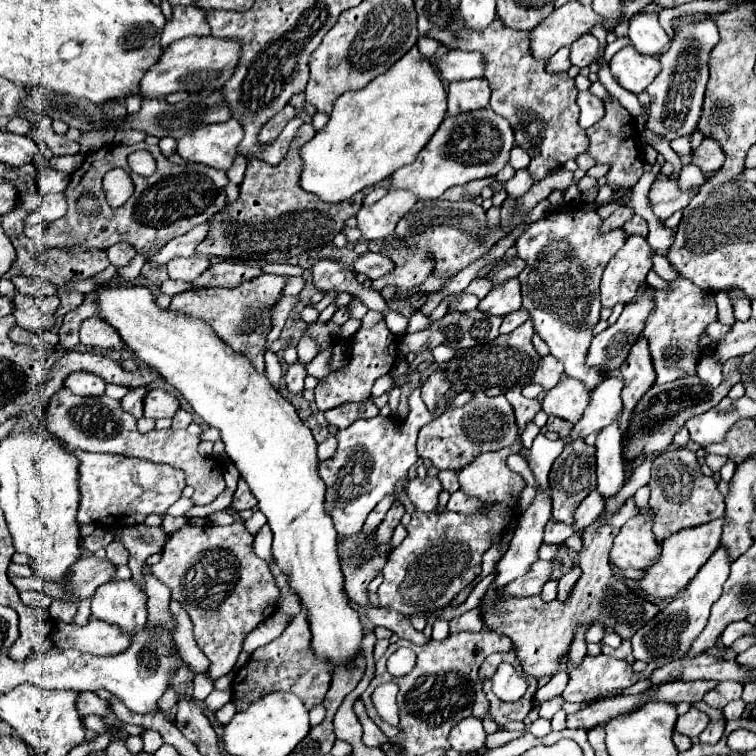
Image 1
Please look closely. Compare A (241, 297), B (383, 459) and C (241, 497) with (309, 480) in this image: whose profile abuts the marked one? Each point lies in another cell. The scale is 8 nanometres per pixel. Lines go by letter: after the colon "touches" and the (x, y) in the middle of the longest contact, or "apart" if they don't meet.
A: touches (219, 338)
B: touches (325, 501)
C: touches (250, 490)

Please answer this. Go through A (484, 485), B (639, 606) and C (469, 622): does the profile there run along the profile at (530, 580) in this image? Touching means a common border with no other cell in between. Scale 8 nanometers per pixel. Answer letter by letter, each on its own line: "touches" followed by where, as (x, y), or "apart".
A: apart
B: touches (518, 596)
C: apart

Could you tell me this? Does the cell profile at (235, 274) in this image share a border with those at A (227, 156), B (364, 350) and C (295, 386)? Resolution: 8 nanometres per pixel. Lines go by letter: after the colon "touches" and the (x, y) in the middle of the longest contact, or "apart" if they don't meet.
A: apart
B: apart
C: apart

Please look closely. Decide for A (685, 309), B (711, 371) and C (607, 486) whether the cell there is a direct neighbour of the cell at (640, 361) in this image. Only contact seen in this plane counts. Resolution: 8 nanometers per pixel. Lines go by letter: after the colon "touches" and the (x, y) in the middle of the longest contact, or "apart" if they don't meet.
A: touches (650, 357)
B: apart
C: touches (619, 426)

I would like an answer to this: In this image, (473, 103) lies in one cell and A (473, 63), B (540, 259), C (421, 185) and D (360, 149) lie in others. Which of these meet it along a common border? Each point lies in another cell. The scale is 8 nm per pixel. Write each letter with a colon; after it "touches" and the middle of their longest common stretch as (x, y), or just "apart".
A: touches (466, 79)
B: apart
C: touches (467, 111)
D: touches (447, 102)

